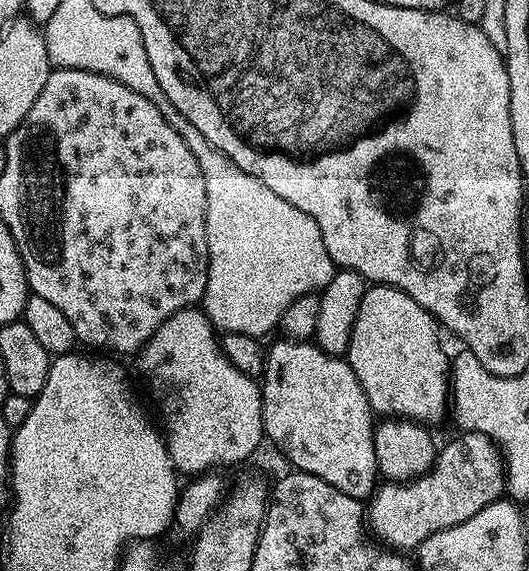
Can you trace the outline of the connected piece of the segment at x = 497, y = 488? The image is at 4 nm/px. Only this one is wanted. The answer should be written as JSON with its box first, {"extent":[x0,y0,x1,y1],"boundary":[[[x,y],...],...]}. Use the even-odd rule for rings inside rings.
{"extent":[366,431,505,551],"boundary":[[[477,431],[463,432],[439,450],[431,471],[408,483],[381,484],[366,509],[369,530],[396,551],[415,550],[430,535],[461,524],[505,492],[504,462],[498,446]]]}

